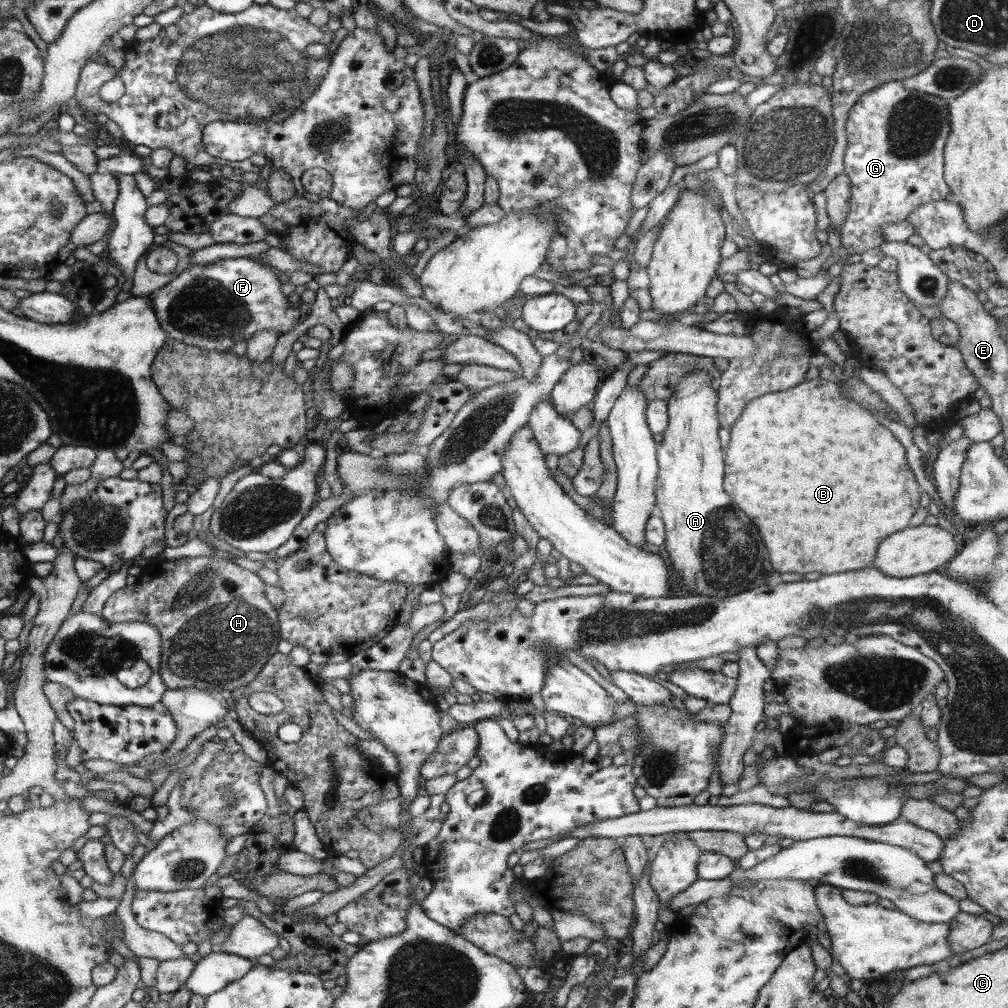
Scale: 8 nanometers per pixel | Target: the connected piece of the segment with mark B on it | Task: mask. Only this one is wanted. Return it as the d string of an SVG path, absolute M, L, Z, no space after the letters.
M816 378L805 380L788 390L760 395L758 398L753 398L744 407L737 420L738 422L729 430L730 444L724 454L726 464L724 491L732 496L732 500L738 504L738 508L744 510L744 514L750 516L750 520L758 526L758 530L766 542L770 562L776 572L798 572L798 574L818 572L818 574L830 575L874 567L872 562L876 560L876 548L878 548L880 540L884 540L888 534L894 534L894 532L910 526L912 516L921 508L922 490L908 465L906 449L887 427L877 422L875 415L862 408L857 402L846 398L838 382Z

